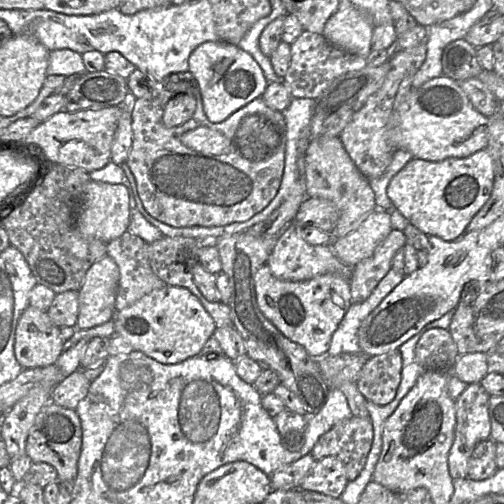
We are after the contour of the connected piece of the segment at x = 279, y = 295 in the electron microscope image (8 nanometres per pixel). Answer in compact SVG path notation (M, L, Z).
M264 265L257 271L254 282L258 308L266 319L286 338L301 345L312 358L328 355L332 335L352 305L350 281L335 274L322 274L305 281L285 281L275 277Z

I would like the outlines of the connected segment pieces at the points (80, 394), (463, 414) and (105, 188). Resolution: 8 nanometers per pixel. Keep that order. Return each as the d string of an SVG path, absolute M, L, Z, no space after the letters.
M79 369L52 388L50 402L75 409L87 395L90 384L91 381L85 377L82 369Z
M470 383L455 399L455 436L448 454L448 468L453 480L467 478L474 447L490 438L489 398L480 383Z
M89 180L76 217L76 227L83 236L108 244L127 231L130 217L129 197L125 186Z

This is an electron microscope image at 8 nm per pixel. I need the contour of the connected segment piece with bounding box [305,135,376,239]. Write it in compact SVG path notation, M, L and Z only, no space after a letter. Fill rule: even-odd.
M319 136L312 139L305 152L306 194L333 202L339 218L332 239L341 238L355 231L376 209L374 192L368 179L359 171L345 150L339 137Z

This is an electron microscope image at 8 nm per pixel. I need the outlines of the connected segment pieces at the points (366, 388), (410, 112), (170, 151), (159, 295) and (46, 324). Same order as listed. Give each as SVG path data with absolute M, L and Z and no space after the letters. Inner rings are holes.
M399 349L368 357L356 381L359 392L377 405L390 403L401 381L402 355Z
M439 76L413 88L399 106L399 123L390 129L389 143L394 150L406 150L413 158L431 162L466 158L486 149L487 124L488 118L472 106L458 82Z
M187 70L185 73L182 73L182 74L171 74L169 78L169 82L167 82L163 86L161 93L155 99L140 98L140 99L134 99L134 100L135 102L134 102L134 105L131 111L131 119L132 119L131 127L132 127L132 132L133 132L133 143L132 143L132 147L129 152L126 164L129 166L129 168L131 169L135 177L138 194L143 203L143 206L151 216L173 227L222 226L222 225L227 225L227 224L231 224L234 222L243 222L243 221L250 219L252 216L254 216L255 214L263 210L270 203L270 201L275 197L280 187L282 176L283 176L283 171L285 167L285 152L286 152L286 145L287 145L286 123L285 123L285 118L284 118L283 113L281 111L274 110L270 108L269 106L267 106L264 100L262 99L262 97L258 97L254 99L253 101L249 102L248 104L238 109L233 114L231 114L227 119L225 119L222 122L219 122L219 123L211 122L207 118L203 110L202 98L201 98L201 94L200 94L198 85L196 83L196 80L194 76L191 74L191 72ZM179 81L186 81L191 84L192 94L196 99L196 108L195 108L195 111L192 117L189 120L187 120L186 122L184 122L183 124L179 126L168 128L163 124L162 116L163 116L164 109L165 109L167 102L175 95L181 93L181 90L174 90L174 86ZM199 126L207 126L213 130L216 130L222 133L225 137L227 137L230 142L229 151L223 154L211 154L211 153L204 153L201 151L197 151L197 150L194 150L192 148L185 146L181 142L181 139L180 139L182 134L190 130L193 130Z
M165 285L143 296L131 306L115 312L113 318L115 336L129 343L133 350L140 351L162 364L176 364L200 354L208 339L213 336L217 326L205 310L200 300L184 287Z
M28 306L21 314L15 332L14 353L24 368L54 365L63 353L60 327L47 314Z

